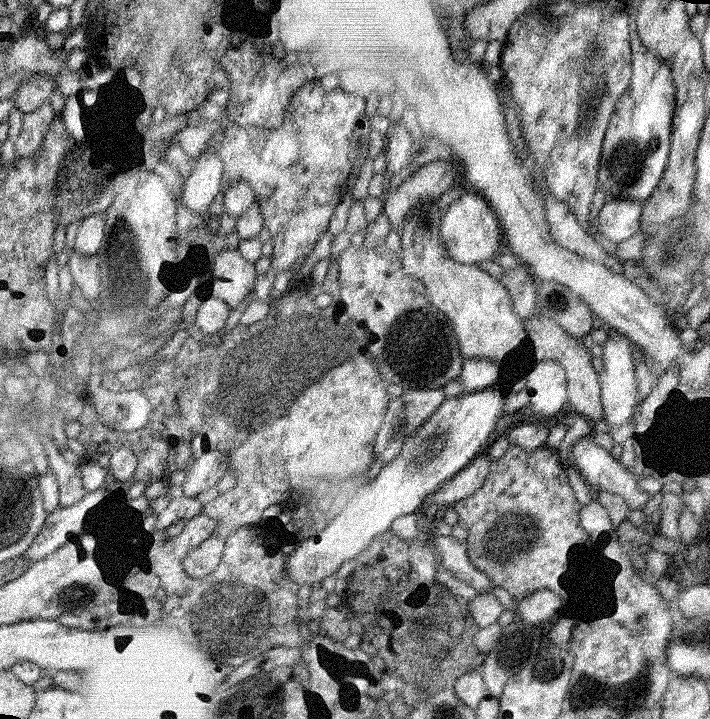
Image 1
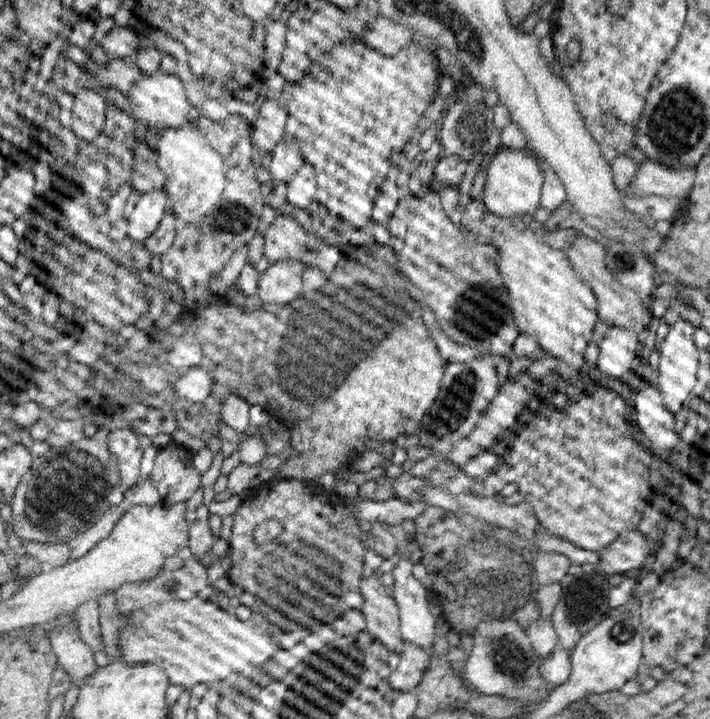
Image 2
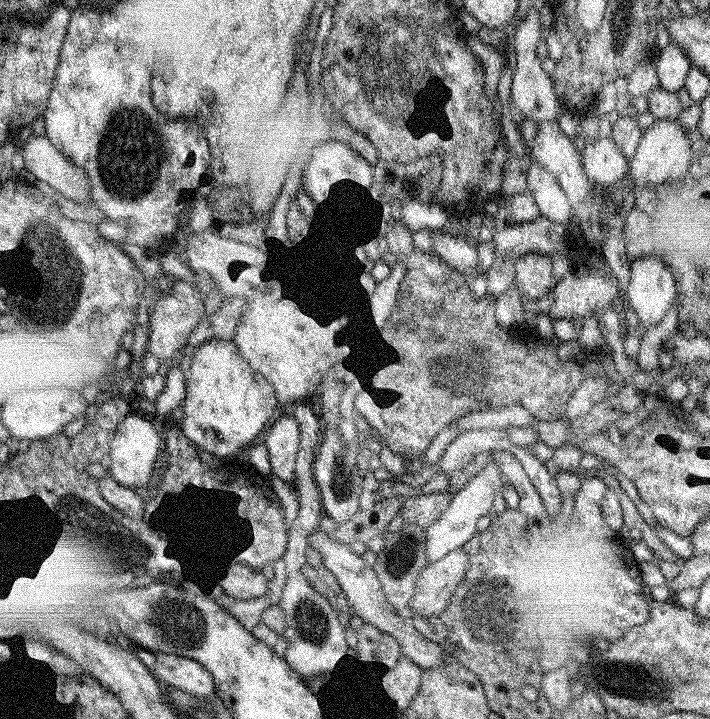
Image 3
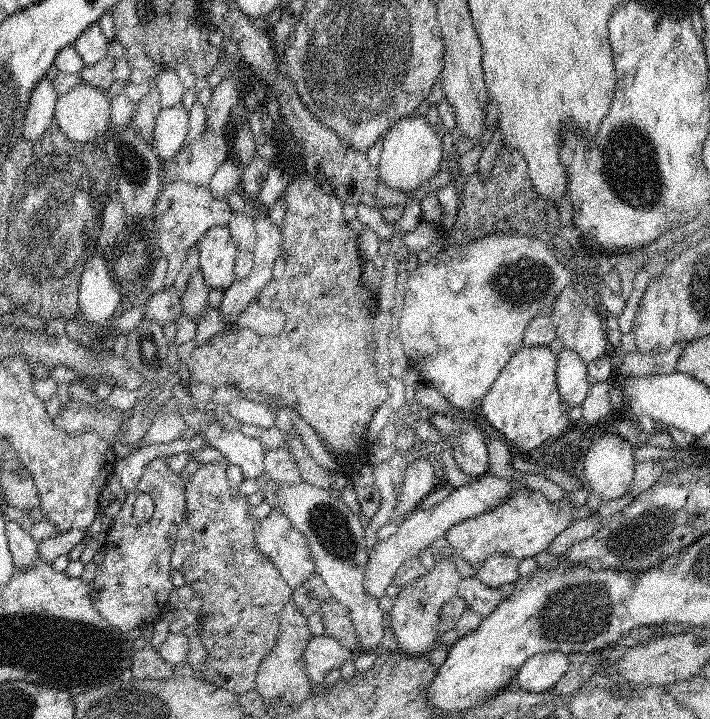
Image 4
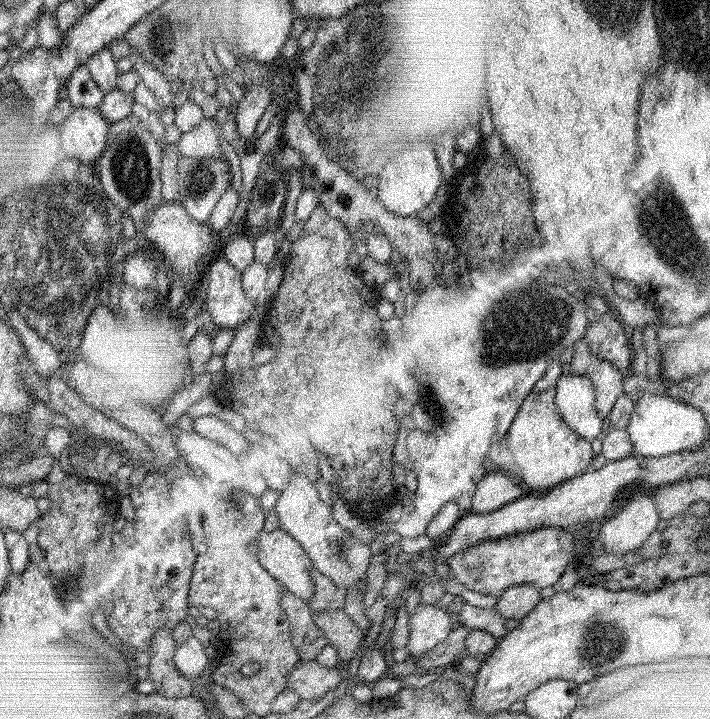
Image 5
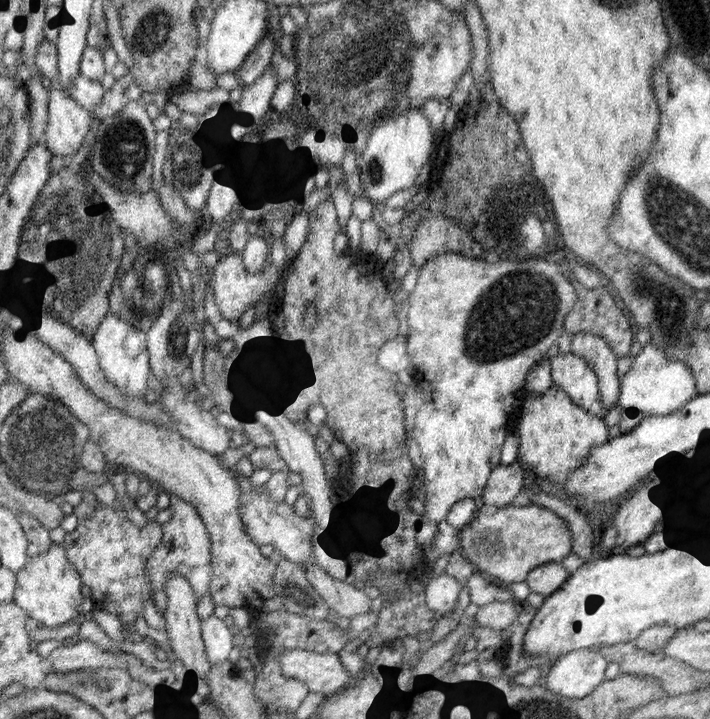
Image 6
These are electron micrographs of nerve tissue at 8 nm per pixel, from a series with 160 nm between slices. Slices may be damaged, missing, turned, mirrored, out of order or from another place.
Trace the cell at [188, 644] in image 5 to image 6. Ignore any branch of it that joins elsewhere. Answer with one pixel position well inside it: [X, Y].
[219, 639]

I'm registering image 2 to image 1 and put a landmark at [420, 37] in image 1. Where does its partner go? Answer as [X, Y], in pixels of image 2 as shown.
[467, 0]

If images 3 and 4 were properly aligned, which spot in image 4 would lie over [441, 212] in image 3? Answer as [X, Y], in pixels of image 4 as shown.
[311, 196]

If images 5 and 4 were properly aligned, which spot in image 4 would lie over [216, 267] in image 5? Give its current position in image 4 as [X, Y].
[209, 232]

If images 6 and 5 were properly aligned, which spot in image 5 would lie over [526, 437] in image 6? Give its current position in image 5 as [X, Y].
[517, 459]

